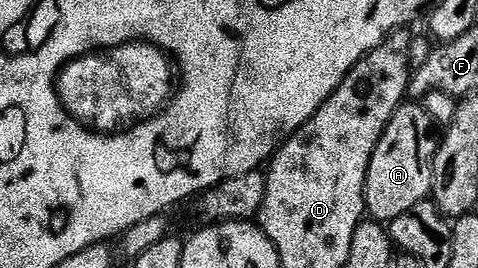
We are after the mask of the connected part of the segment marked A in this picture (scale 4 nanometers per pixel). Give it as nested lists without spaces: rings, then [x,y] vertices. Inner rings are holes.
[[[403,102],[396,110],[396,114],[392,114],[392,118],[372,154],[372,162],[368,166],[366,175],[366,211],[373,219],[379,222],[389,222],[400,218],[400,214],[404,214],[404,210],[412,210],[412,206],[416,206],[433,193],[434,154],[439,145],[436,136],[434,140],[434,131],[436,131],[434,119],[421,103]]]

